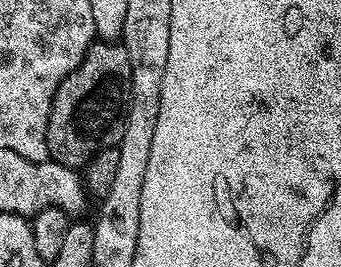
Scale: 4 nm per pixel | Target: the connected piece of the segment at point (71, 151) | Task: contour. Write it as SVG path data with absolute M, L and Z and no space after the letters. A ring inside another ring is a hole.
M92 41L79 66L61 82L47 116L50 160L78 170L102 149L118 146L125 135L125 115L131 90L129 55L121 43Z

